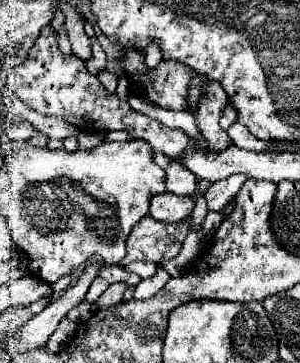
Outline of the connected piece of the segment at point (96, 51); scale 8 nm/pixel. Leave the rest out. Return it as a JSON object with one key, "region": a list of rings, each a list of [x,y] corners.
{"region":[[[97,37],[91,38],[92,58],[86,62],[86,68],[90,74],[96,75],[106,68],[106,54],[102,50]]]}

